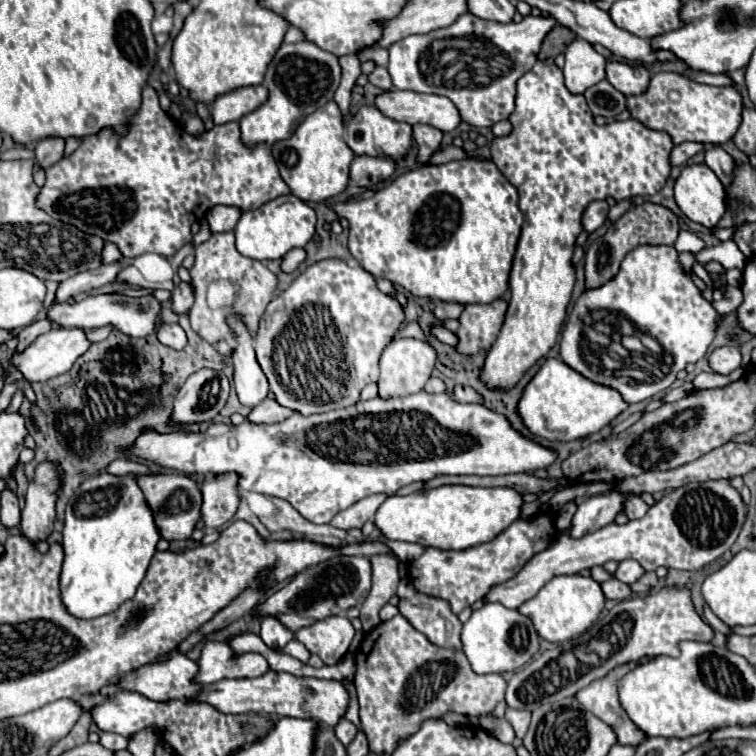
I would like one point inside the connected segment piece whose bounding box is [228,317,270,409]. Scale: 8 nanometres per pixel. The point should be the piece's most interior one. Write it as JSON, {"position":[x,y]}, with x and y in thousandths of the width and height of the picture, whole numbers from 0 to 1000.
{"position":[332,509]}

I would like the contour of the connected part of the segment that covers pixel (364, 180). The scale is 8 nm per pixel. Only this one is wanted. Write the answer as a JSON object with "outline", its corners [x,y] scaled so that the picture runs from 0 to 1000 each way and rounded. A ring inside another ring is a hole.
{"outline":[[[471,208],[463,221],[463,237],[468,237],[476,247],[495,247],[497,242],[511,239],[521,229],[519,208]]]}

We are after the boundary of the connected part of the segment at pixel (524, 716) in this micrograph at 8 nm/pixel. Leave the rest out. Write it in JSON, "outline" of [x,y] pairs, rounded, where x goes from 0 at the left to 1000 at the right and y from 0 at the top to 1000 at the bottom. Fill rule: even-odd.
{"outline":[[[669,938],[669,951],[677,956],[680,967],[683,967],[683,975],[693,975],[693,970],[698,967],[698,959],[701,959],[701,948],[704,943],[701,940],[688,940],[688,938]]]}

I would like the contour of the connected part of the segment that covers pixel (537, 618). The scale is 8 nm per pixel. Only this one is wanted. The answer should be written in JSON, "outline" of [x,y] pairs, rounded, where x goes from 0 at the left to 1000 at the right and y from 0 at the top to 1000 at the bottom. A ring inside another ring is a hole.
{"outline":[[[741,761],[728,766],[704,792],[693,795],[685,803],[690,813],[701,816],[714,845],[730,851],[754,848],[770,840],[791,819],[796,806],[799,806],[799,784],[794,774],[783,763],[770,763],[770,761]]]}

